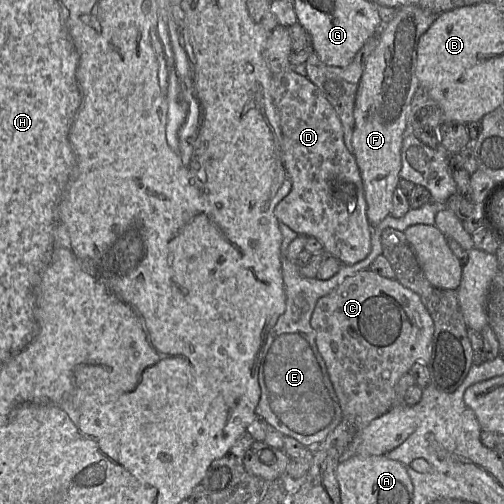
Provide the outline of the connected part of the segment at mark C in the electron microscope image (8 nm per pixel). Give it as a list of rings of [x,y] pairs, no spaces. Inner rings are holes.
[[[370,269],[346,277],[329,294],[321,297],[315,305],[310,324],[343,418],[355,419],[357,433],[394,406],[398,380],[416,362],[429,365],[432,355],[434,322],[419,295],[401,285],[397,279],[382,277]]]

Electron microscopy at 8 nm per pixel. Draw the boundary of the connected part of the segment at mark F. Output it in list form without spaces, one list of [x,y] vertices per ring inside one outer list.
[[[414,5],[397,8],[393,19],[380,30],[378,44],[369,55],[359,82],[352,145],[363,182],[367,219],[371,227],[377,226],[392,212],[393,193],[398,187],[402,167],[402,141],[408,132],[410,104],[419,87],[416,76],[417,45],[420,36],[437,15]]]

